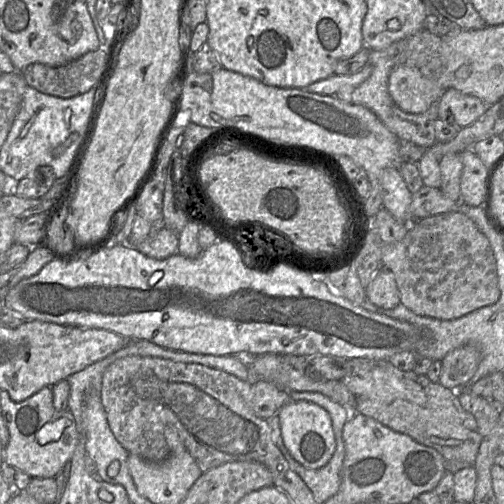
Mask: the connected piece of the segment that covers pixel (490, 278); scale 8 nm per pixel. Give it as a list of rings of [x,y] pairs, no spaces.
[[[459,210],[410,223],[402,240],[393,244],[383,243],[381,266],[394,274],[400,302],[421,316],[441,320],[455,319],[478,308],[492,305],[500,298],[496,261],[490,242],[477,225]]]

